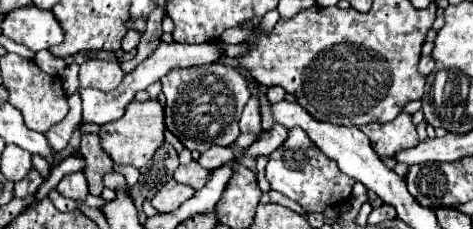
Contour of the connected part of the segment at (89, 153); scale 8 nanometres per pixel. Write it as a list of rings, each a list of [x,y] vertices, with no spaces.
[[[82,135],[82,141],[80,141],[80,151],[86,161],[84,175],[92,195],[100,195],[104,189],[102,177],[106,173],[114,173],[114,163],[104,155],[98,141],[100,141],[98,135]]]

